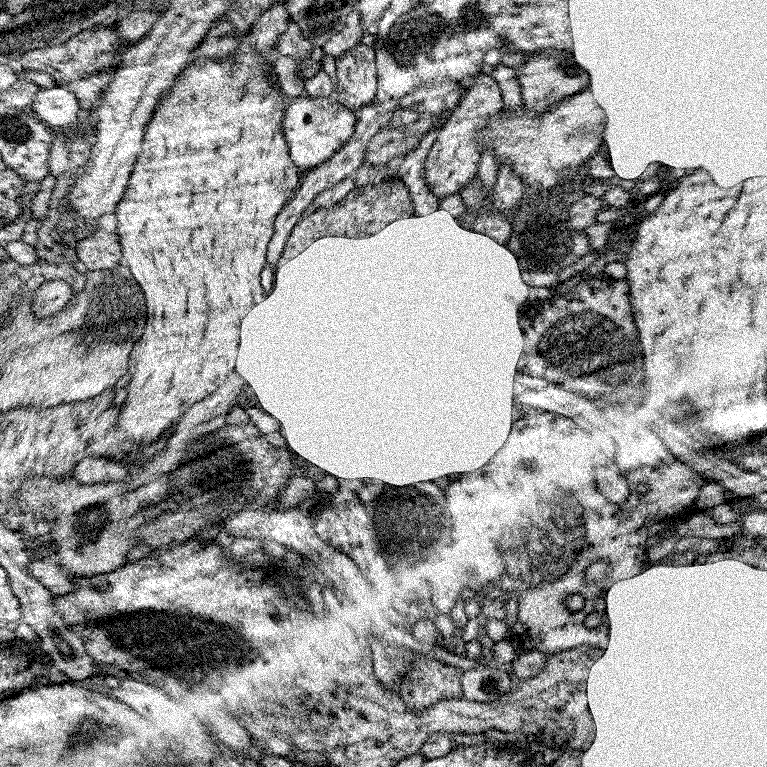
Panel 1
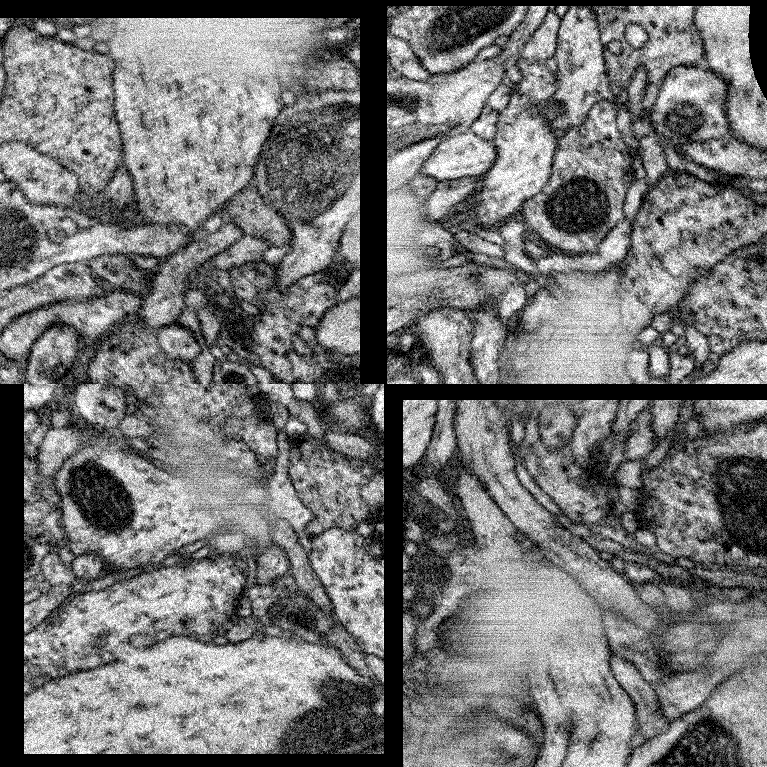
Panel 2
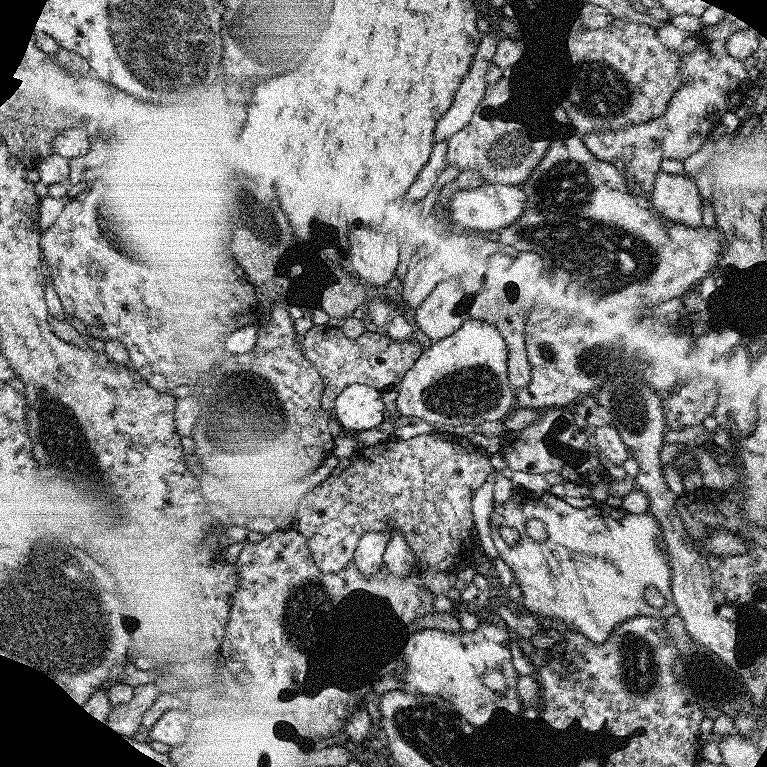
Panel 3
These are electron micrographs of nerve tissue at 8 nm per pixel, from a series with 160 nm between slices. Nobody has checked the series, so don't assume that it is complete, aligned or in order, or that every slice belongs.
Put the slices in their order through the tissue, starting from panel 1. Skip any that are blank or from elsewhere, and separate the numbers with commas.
1, 3, 2

